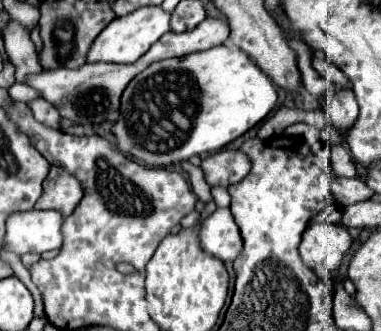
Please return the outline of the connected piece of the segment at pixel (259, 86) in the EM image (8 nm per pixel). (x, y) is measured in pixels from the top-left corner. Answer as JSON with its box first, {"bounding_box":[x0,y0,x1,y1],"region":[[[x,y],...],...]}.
{"bounding_box":[113,46,277,166],"region":[[[215,46],[203,52],[155,62],[137,74],[123,92],[121,118],[113,126],[117,148],[147,166],[169,166],[191,156],[213,154],[259,124],[277,104],[277,90],[271,78],[241,48]]]}

